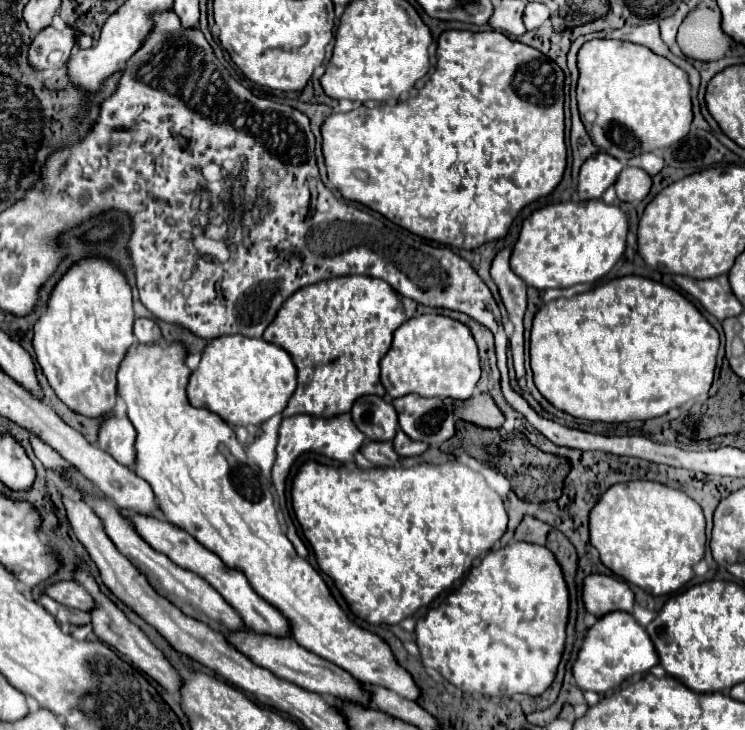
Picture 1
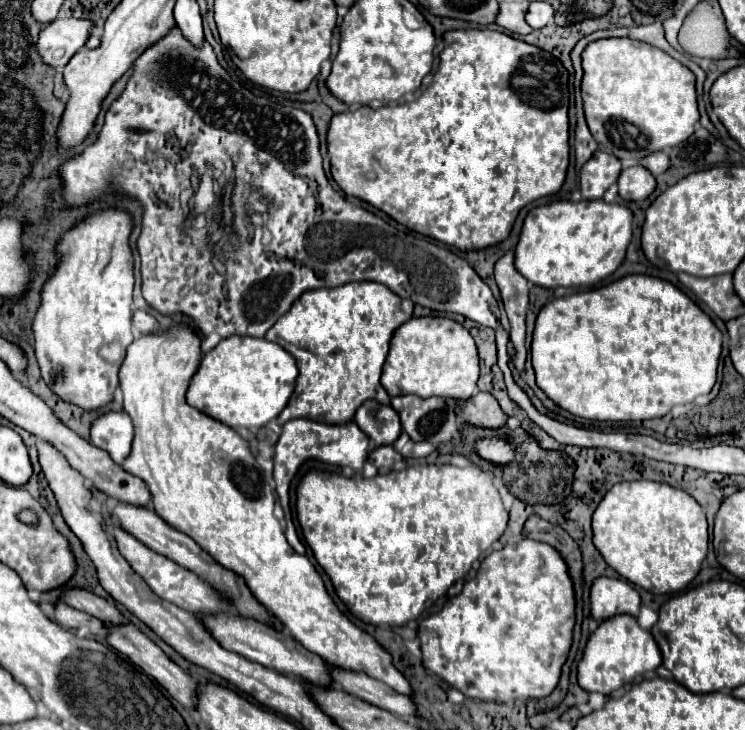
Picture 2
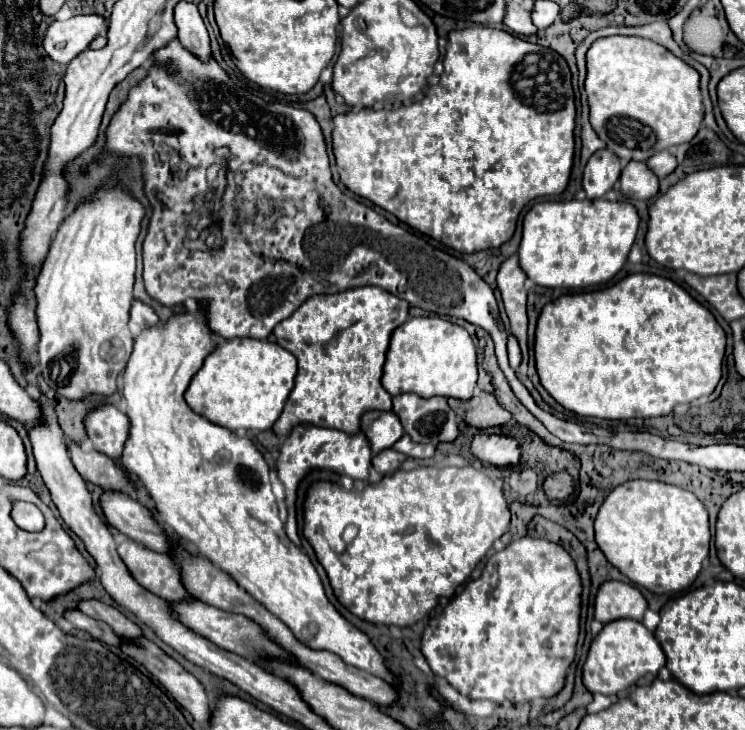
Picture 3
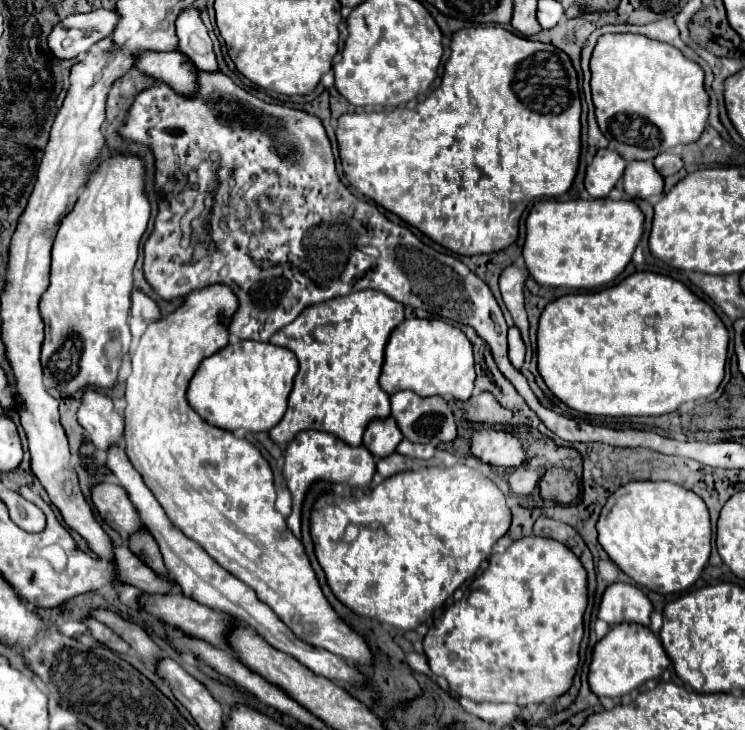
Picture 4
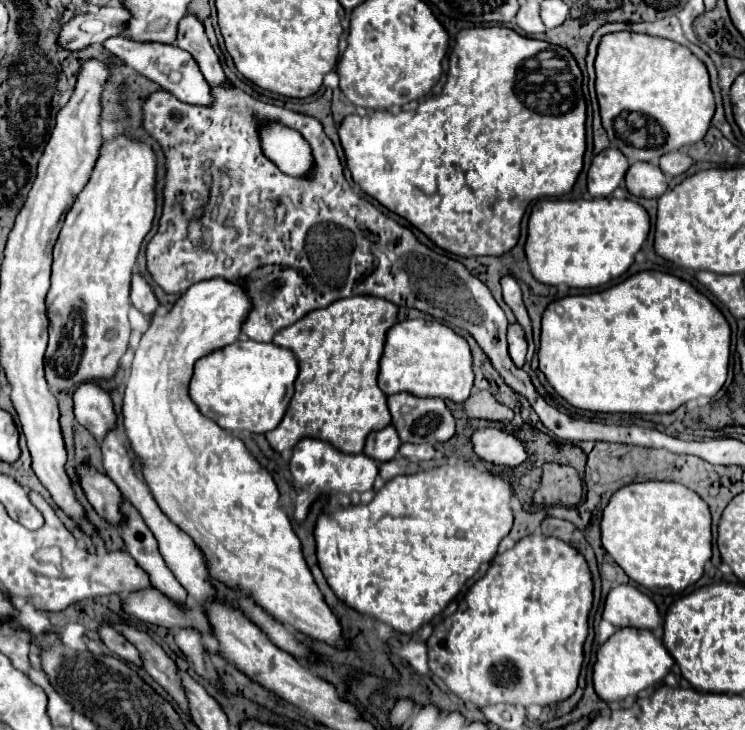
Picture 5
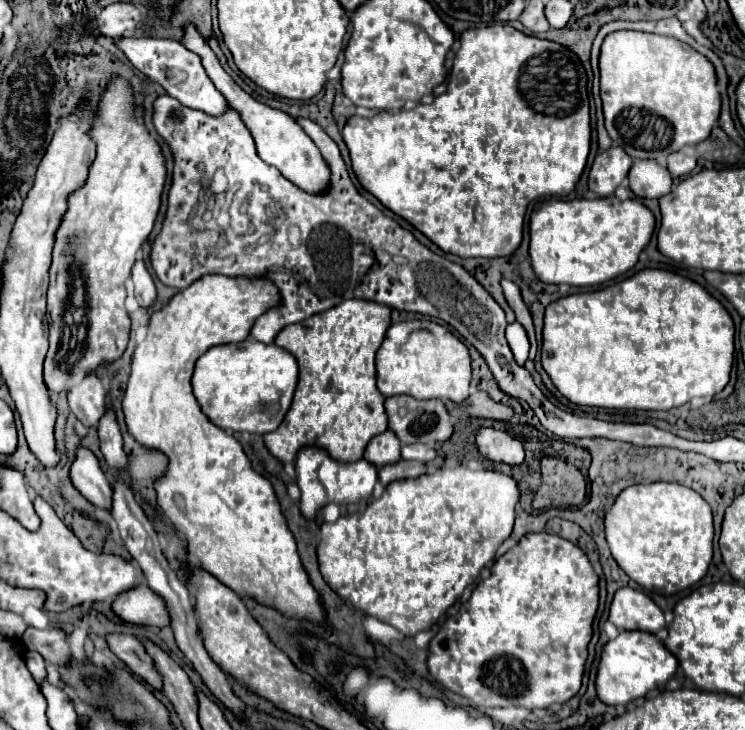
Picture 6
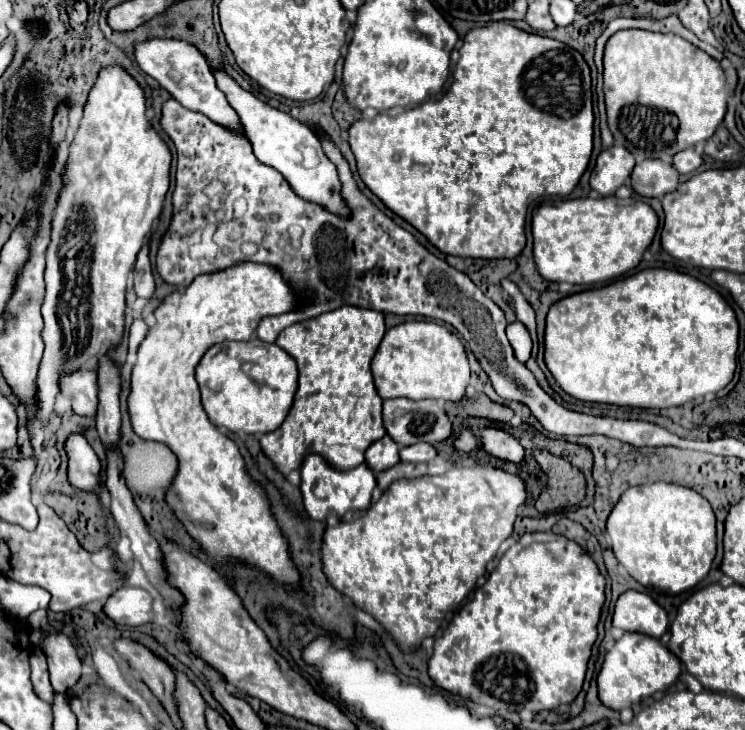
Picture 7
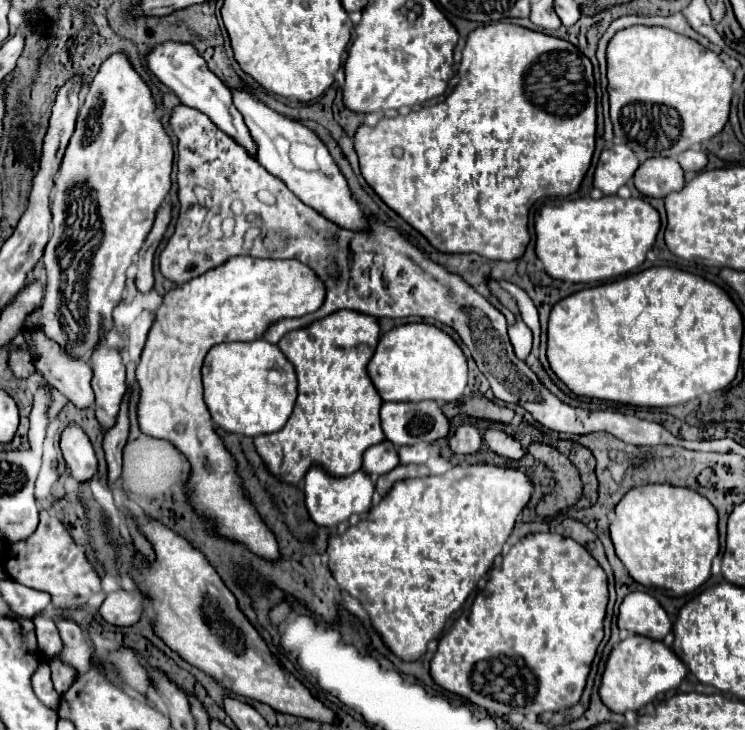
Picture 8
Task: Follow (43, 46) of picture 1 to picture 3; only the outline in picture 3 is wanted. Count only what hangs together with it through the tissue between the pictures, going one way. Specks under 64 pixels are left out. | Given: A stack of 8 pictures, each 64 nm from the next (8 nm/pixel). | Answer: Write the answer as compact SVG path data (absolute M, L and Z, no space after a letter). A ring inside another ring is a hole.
M74 16L68 20L54 20L44 36L44 50L58 64L68 64L76 58L88 44L106 30L106 20L102 16Z

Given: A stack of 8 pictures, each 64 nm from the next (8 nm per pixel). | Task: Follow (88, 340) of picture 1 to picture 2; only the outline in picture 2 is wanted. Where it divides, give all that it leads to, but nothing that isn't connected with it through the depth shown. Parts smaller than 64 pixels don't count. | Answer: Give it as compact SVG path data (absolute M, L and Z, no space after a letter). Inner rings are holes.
M104 210L90 216L86 222L68 230L60 242L62 254L56 272L42 288L42 304L36 312L34 350L42 370L44 382L64 402L80 406L82 410L98 410L112 402L118 386L118 370L126 356L126 348L132 344L132 252L128 248L128 236L132 230L132 218L126 212Z

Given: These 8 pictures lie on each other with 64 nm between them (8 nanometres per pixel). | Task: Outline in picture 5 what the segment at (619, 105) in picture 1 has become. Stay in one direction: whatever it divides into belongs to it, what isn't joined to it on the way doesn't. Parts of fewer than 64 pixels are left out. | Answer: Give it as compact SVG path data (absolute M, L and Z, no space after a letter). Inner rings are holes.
M614 32L602 36L596 54L596 98L602 126L608 134L610 148L624 152L628 162L658 162L666 152L694 144L704 138L714 116L714 94L710 90L706 66L676 42L636 32Z

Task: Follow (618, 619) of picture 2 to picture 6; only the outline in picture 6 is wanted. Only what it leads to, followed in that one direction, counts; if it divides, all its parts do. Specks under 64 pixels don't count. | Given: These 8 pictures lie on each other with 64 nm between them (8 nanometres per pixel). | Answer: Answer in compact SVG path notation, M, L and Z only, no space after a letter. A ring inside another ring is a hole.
M624 630L614 640L610 640L600 656L596 672L596 690L598 698L604 704L622 704L644 696L648 690L664 686L676 672L678 660L666 650L666 646L652 634L642 630Z

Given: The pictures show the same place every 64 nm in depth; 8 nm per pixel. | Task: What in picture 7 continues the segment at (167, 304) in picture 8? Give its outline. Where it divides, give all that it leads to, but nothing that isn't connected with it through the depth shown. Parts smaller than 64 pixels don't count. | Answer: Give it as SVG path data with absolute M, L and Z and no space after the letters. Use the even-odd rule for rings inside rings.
M240 264L240 268L220 270L212 274L202 274L192 280L192 284L184 292L172 292L160 306L156 316L156 324L148 330L144 342L138 348L138 360L132 368L132 382L130 382L130 394L128 394L128 414L132 422L132 430L142 440L156 440L162 444L168 444L172 452L178 458L178 472L176 480L168 486L166 498L168 506L176 516L180 516L180 524L184 524L184 530L196 540L198 548L208 556L212 562L212 568L228 580L228 568L230 564L244 564L252 570L266 572L272 580L276 580L282 588L302 590L300 586L300 572L296 570L292 556L290 556L290 542L286 534L280 530L278 520L272 512L272 504L268 500L268 494L260 482L256 482L248 472L244 458L226 434L222 434L206 416L202 404L200 404L200 392L198 384L194 380L194 368L204 356L204 352L220 342L226 340L248 340L258 322L264 316L272 314L284 314L288 310L296 308L296 296L292 288L284 282L282 274L274 268L266 268L264 264Z

